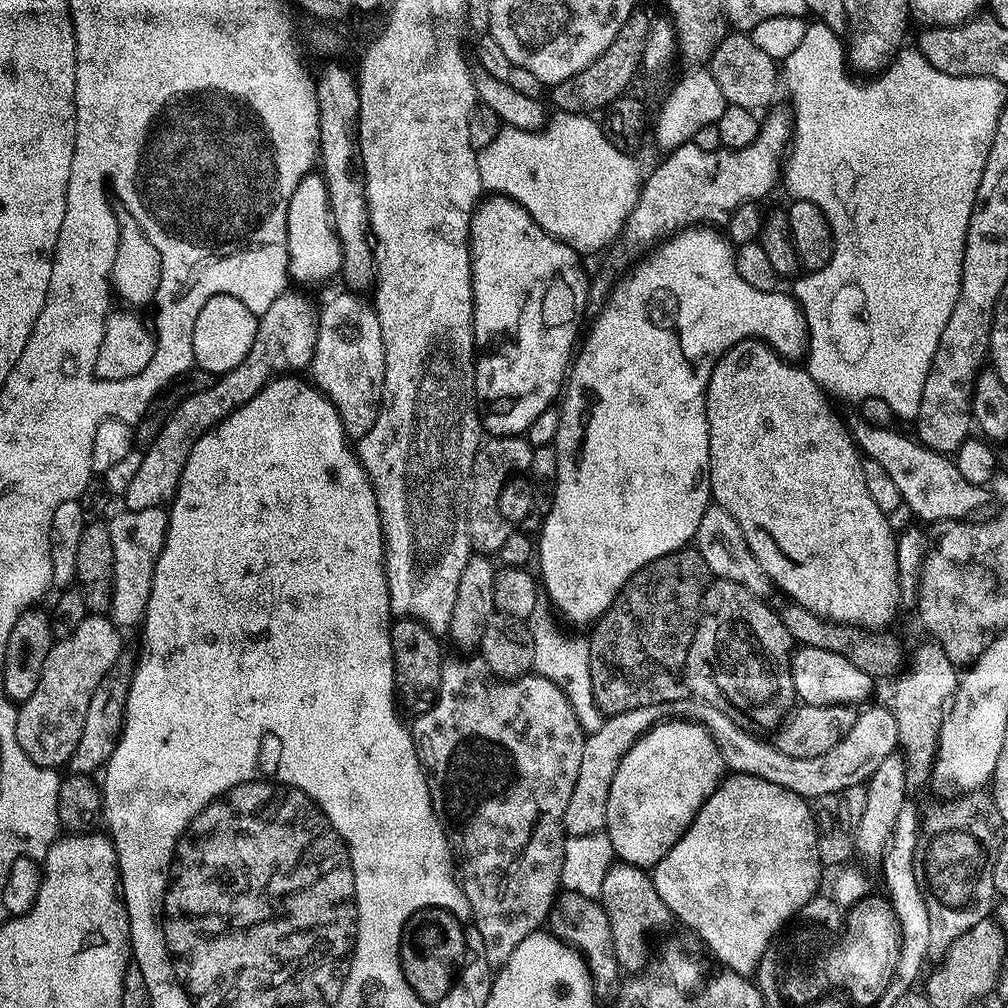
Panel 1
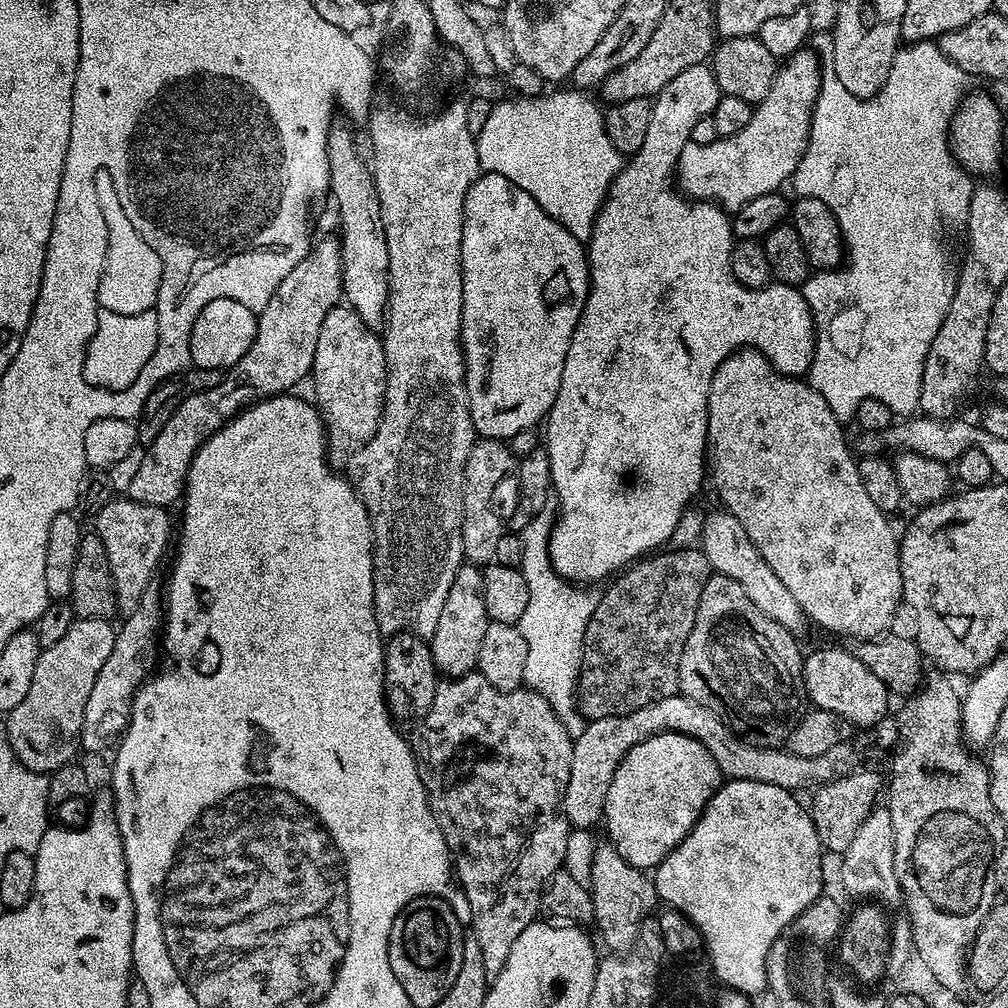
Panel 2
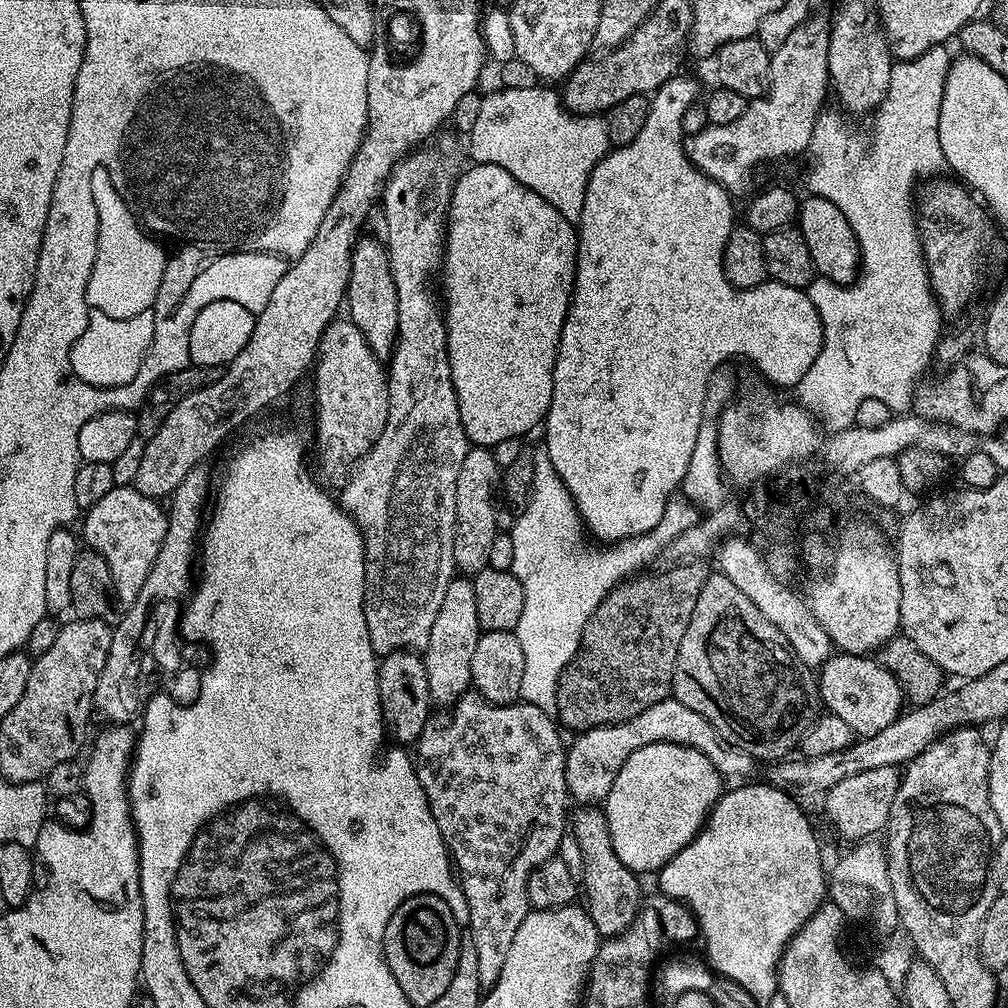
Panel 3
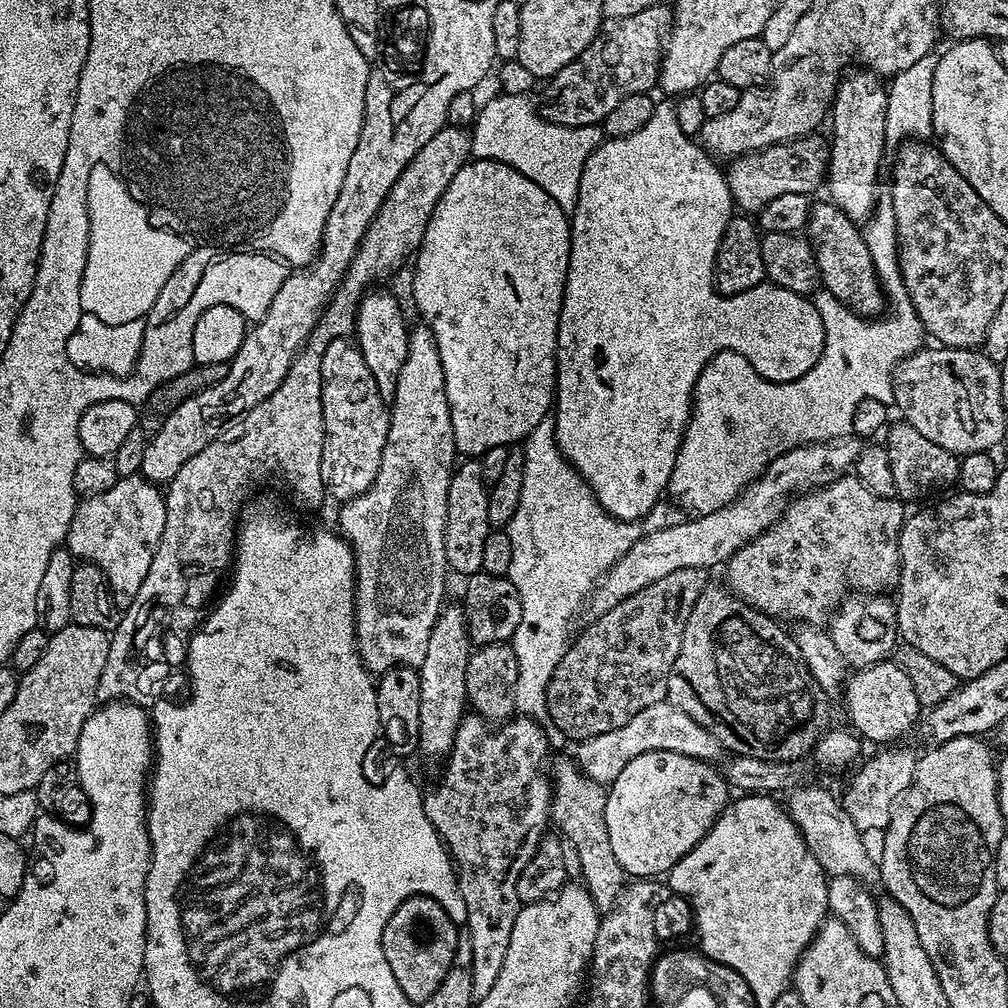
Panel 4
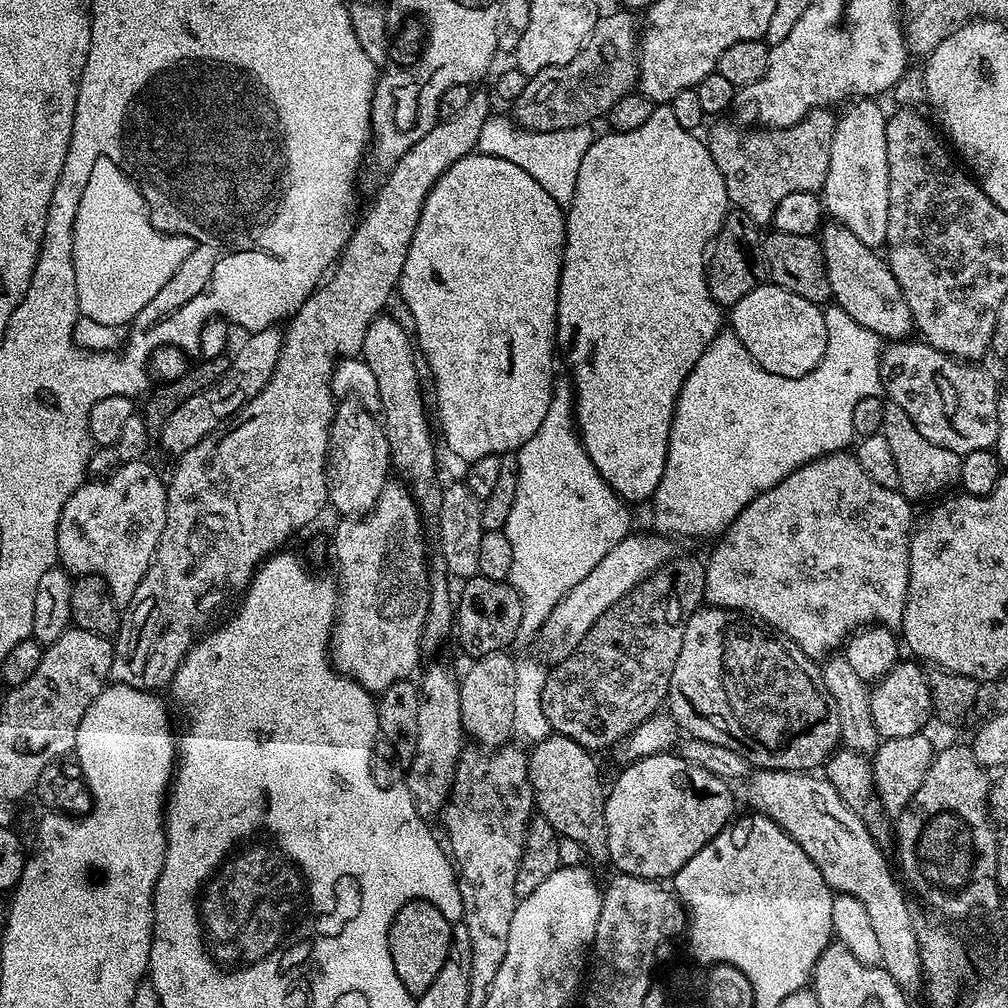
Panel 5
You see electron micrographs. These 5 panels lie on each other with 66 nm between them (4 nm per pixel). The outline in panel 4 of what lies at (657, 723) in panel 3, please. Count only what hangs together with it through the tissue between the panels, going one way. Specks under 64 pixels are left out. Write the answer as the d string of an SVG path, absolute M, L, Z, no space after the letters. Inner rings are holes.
M667 700L654 702L654 706L646 706L646 710L638 710L626 726L618 726L618 730L606 730L606 734L594 734L594 738L586 738L575 745L574 759L586 778L605 786L614 782L623 768L634 762L638 754L651 752L673 752L686 754L695 760L716 762L725 755L726 749L720 739L708 728L703 728L690 714L678 710L678 706L669 704Z

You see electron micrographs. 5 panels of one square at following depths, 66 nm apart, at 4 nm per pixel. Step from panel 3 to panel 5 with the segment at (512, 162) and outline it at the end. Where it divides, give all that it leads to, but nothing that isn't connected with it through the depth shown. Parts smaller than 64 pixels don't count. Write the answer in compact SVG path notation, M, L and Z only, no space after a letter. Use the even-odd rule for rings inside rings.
M499 114L489 116L486 126L482 126L482 134L478 134L477 149L486 156L506 158L506 162L514 162L514 166L522 166L554 202L561 206L572 203L574 186L578 186L578 166L582 166L582 158L586 150L590 150L594 139L593 129L587 124L566 130L553 132L527 132L517 125L515 119Z

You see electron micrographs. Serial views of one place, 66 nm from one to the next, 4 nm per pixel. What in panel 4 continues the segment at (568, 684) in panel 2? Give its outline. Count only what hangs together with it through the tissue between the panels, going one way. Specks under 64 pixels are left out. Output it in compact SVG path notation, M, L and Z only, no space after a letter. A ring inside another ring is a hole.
M545 418L534 426L534 430L522 444L524 450L524 477L522 478L522 498L518 498L518 510L506 529L510 546L514 546L514 559L510 561L508 579L514 582L522 598L522 622L514 630L511 638L512 649L518 658L518 682L514 682L514 702L516 712L535 720L541 728L552 728L552 719L546 706L546 690L550 678L564 657L570 643L568 631L572 619L585 607L599 579L611 570L620 559L640 539L636 536L636 523L615 520L598 502L592 487L580 477L572 463L560 452L556 444L555 419Z

